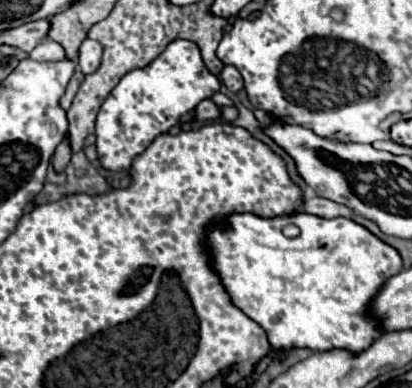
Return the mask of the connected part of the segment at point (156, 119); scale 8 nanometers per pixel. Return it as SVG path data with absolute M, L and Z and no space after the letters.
M186 39L172 41L148 67L126 73L102 103L96 119L96 149L102 167L128 171L136 155L158 135L178 125L184 115L192 113L200 101L210 99L218 89L220 81L206 69L198 45Z

